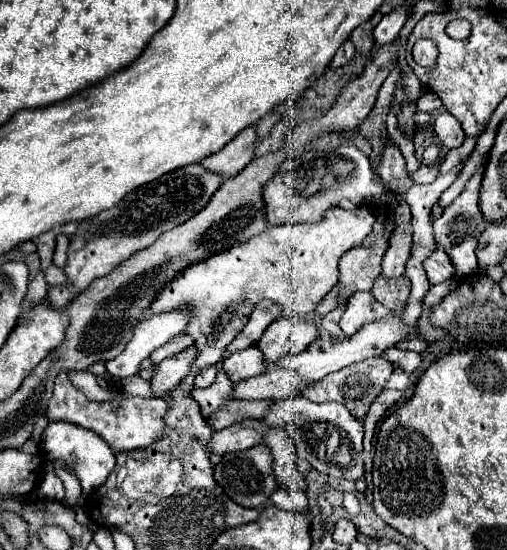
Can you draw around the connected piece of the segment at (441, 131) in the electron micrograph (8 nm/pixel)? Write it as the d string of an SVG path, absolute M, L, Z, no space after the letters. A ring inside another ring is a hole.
M447 111L439 113L433 121L433 131L439 139L439 143L447 149L453 149L453 147L461 147L463 139L465 139L465 133L461 129L461 123Z

